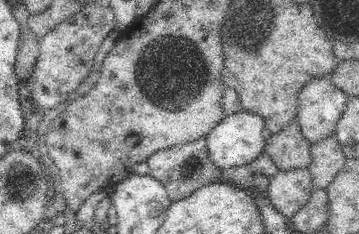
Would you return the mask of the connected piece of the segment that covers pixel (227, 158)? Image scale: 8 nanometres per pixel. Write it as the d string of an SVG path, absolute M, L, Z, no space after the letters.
M246 111L227 115L210 133L205 137L207 150L214 165L221 171L231 167L242 167L253 162L263 151L267 132L265 129L265 119L258 114Z

